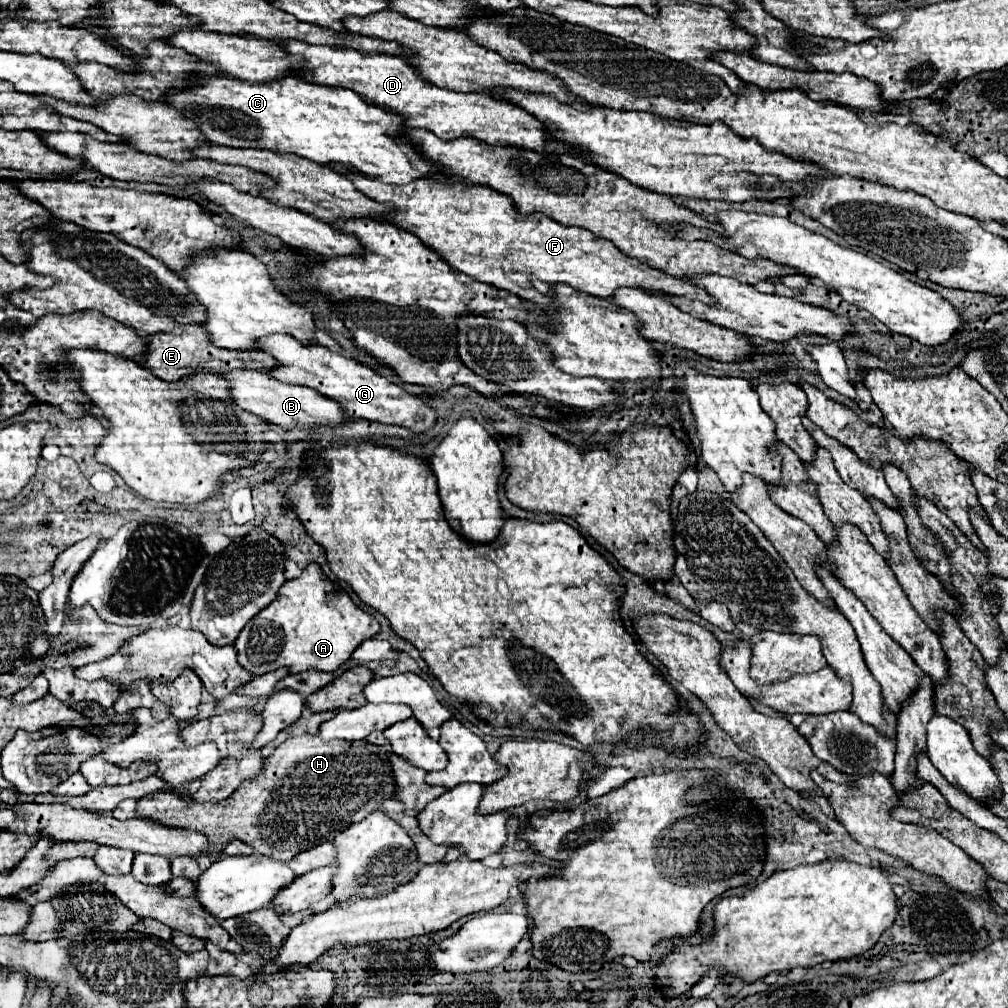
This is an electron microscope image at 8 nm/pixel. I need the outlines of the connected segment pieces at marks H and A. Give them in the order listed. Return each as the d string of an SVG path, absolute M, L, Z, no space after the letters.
M289 736L275 752L265 760L263 770L253 778L245 780L229 798L221 802L197 804L193 798L177 796L177 792L161 790L149 794L137 802L137 818L157 822L161 826L195 830L207 836L209 848L207 854L221 854L223 848L235 838L249 846L253 846L259 854L275 858L275 860L291 860L295 854L319 846L323 842L331 842L339 830L345 830L353 822L363 820L367 814L375 812L379 802L395 796L395 780L391 774L389 758L383 748L363 742L347 742L347 740L331 740L323 742L319 736Z
M313 562L299 578L285 582L277 592L277 600L247 622L233 648L239 654L239 664L255 676L283 666L289 668L289 674L305 670L335 672L351 658L361 642L375 634L379 634L377 618L363 612L347 592L329 586L329 578L323 574L319 564Z

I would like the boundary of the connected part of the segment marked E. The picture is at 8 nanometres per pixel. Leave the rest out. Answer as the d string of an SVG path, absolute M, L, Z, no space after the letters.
M179 326L171 334L149 336L149 348L147 354L143 356L143 366L147 366L147 370L163 378L165 382L177 382L185 376L199 372L225 374L231 370L271 370L279 366L279 362L271 358L267 352L237 352L237 350L217 348L203 326Z

